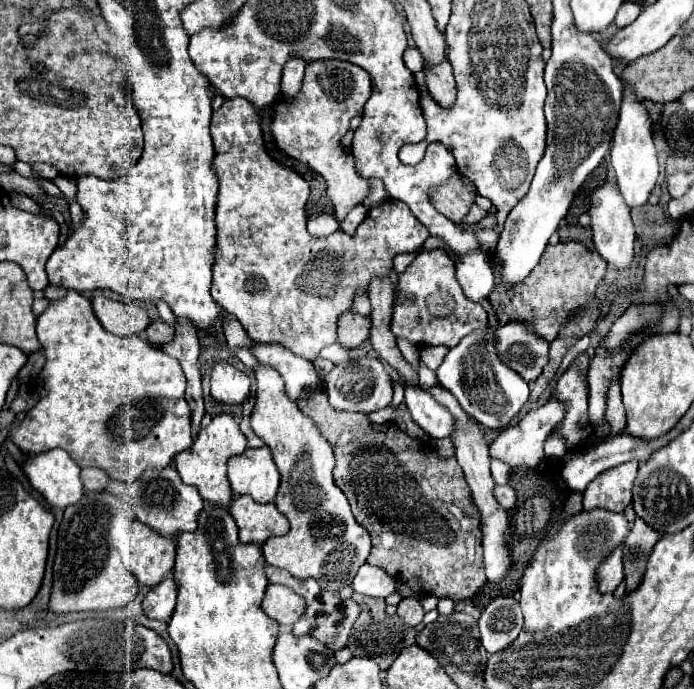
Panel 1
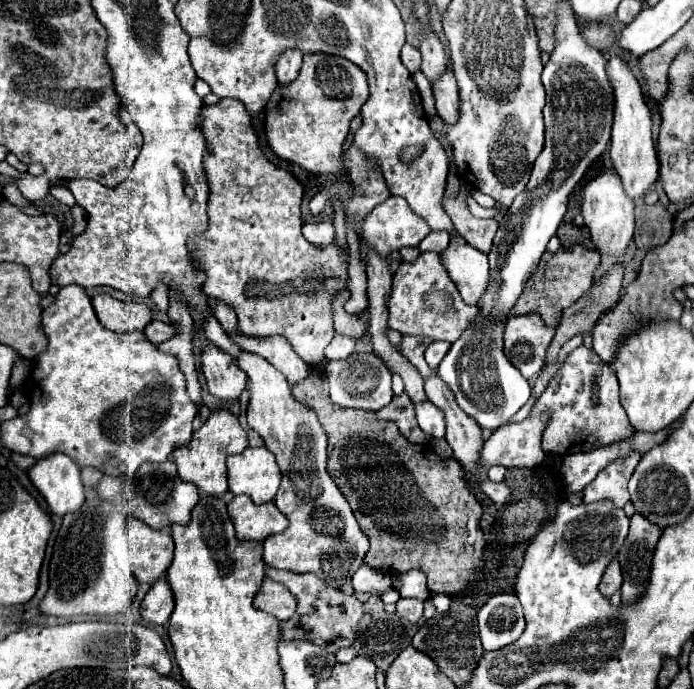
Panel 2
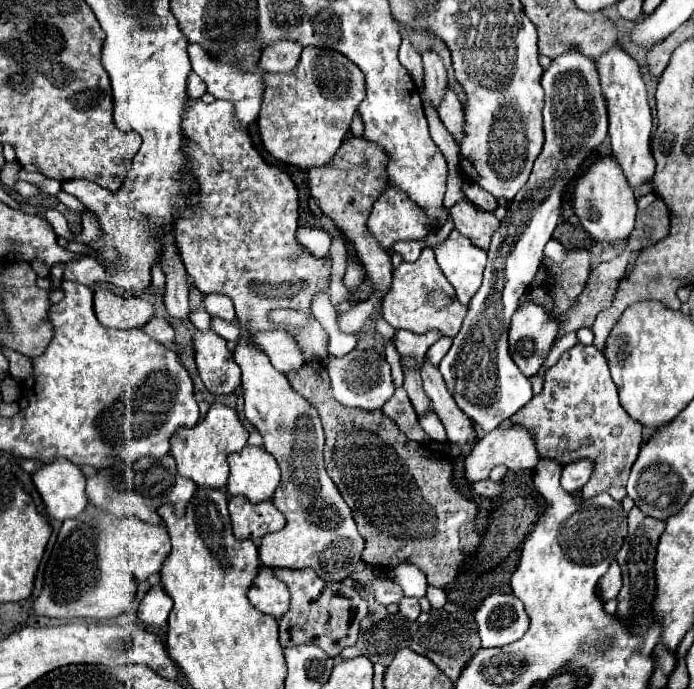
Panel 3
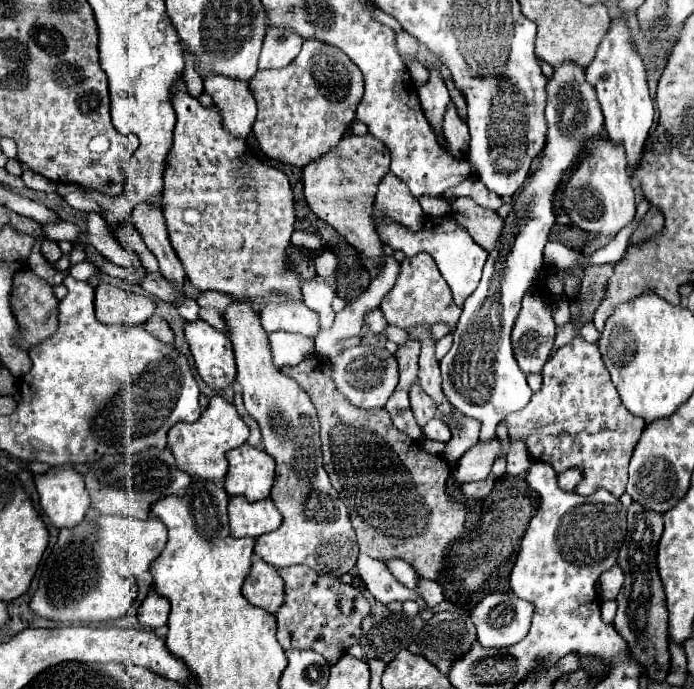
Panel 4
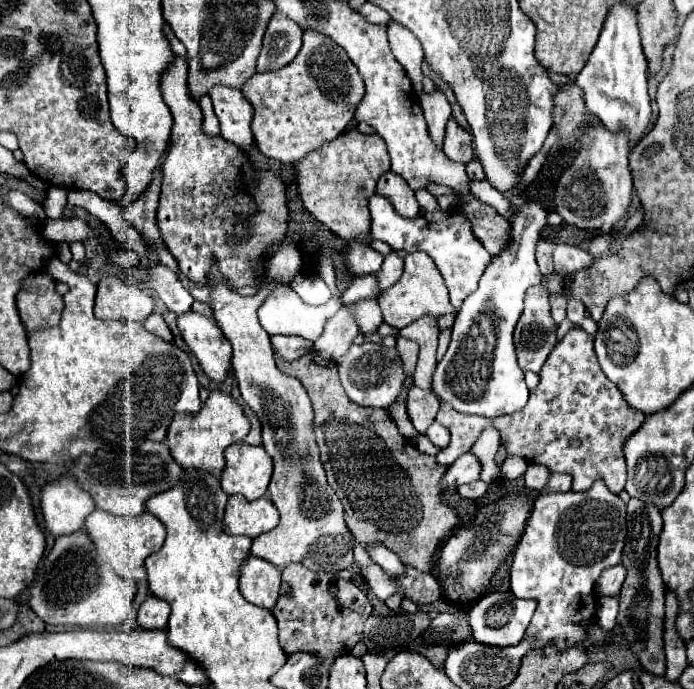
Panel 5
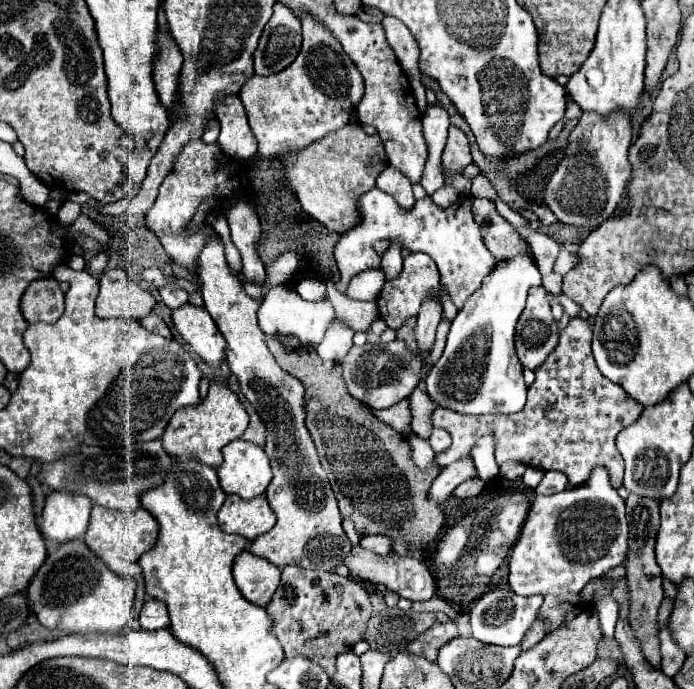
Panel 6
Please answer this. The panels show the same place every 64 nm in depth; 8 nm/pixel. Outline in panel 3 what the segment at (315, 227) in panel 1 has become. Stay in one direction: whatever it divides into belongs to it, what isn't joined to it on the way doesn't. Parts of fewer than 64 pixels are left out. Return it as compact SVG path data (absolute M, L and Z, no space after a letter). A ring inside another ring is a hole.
M298 228L296 232L298 242L316 258L322 258L328 254L330 248L330 234L318 228Z

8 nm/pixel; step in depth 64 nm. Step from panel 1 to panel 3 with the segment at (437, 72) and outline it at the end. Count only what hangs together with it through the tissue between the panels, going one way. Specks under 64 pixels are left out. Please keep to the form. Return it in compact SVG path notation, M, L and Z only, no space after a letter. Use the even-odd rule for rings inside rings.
M450 86L446 92L446 98L442 100L442 104L438 108L438 114L440 114L440 120L446 126L446 130L454 136L456 142L460 142L464 136L464 110L460 106L458 96L454 94L454 90Z

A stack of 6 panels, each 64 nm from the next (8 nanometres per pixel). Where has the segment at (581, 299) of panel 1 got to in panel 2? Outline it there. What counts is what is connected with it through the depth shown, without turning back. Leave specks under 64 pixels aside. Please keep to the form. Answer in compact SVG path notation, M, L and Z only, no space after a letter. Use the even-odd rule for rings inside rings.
M561 246L558 254L546 252L542 256L542 264L538 266L538 272L530 276L530 280L526 282L522 296L514 306L514 314L520 316L528 312L538 312L546 320L546 324L558 324L562 310L572 306L592 286L598 264L600 264L600 254L596 250L586 250L582 246L572 246L572 248Z

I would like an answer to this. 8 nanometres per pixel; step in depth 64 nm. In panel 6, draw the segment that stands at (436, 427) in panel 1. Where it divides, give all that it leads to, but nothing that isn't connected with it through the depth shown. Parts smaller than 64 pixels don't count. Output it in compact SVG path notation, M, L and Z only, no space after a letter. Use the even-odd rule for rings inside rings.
M434 428L432 430L432 436L430 436L430 446L436 454L442 454L450 448L452 440L450 440L450 434L446 430L440 430L440 428Z

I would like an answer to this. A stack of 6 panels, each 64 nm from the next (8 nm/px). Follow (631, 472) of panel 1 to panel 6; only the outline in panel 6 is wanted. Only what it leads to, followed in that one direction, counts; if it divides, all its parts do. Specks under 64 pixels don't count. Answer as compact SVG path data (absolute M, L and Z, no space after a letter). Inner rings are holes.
M570 318L568 326L560 332L560 342L554 352L534 370L536 380L528 386L528 402L518 414L498 416L462 416L446 408L436 408L432 426L450 432L452 446L446 454L438 454L436 462L448 466L456 460L472 458L472 448L478 438L492 434L496 440L496 462L518 460L526 466L540 470L560 470L568 476L572 486L580 486L588 480L594 466L602 464L610 470L610 482L620 488L624 478L624 460L616 450L614 438L626 426L632 424L642 408L636 400L630 400L618 384L606 380L598 372L592 358L592 326L582 318Z

